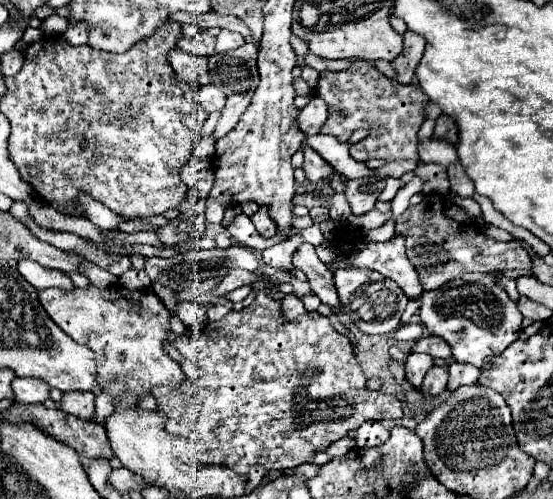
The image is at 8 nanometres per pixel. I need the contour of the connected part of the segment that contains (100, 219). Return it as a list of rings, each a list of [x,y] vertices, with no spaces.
[[[83,197],[83,201],[79,205],[83,205],[83,213],[87,215],[87,219],[91,223],[99,225],[101,229],[119,229],[123,223],[131,221],[131,219],[127,219],[123,215],[115,215],[105,205],[99,205],[97,201],[91,201],[91,197]]]

